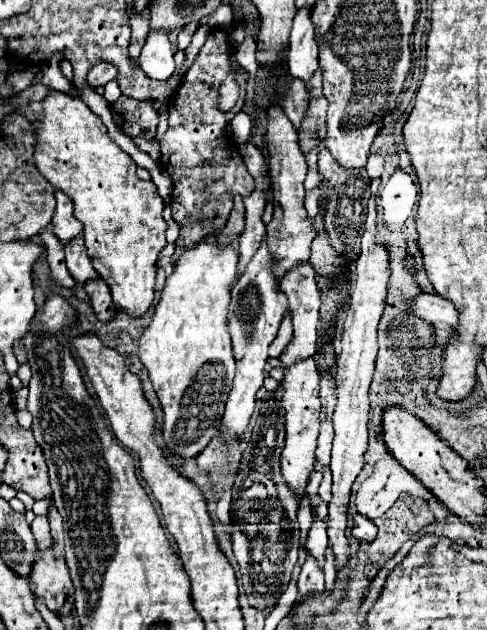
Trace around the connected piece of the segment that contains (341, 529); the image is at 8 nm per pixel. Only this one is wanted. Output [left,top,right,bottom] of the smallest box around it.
[327,202,389,570]

